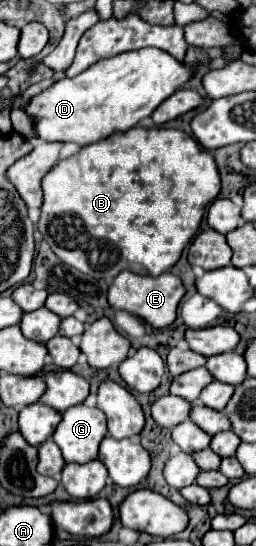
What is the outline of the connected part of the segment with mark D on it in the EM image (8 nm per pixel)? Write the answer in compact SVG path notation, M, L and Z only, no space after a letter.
M139 48L99 60L75 78L61 78L33 96L21 110L35 120L35 140L75 142L87 146L117 130L129 130L179 90L191 76L191 68L177 62L165 50Z

